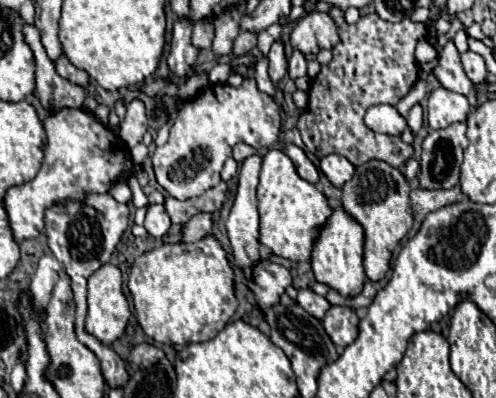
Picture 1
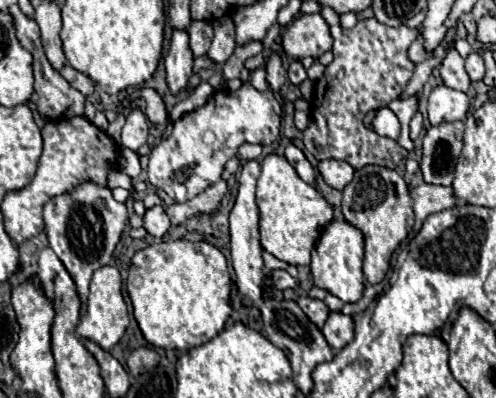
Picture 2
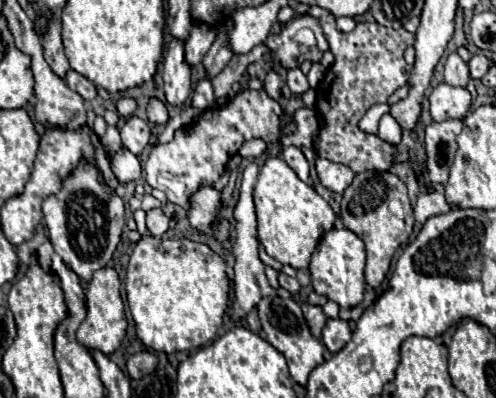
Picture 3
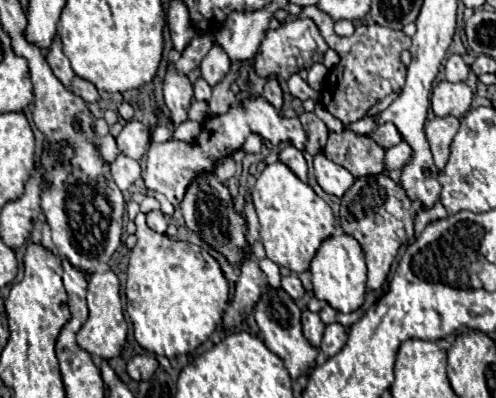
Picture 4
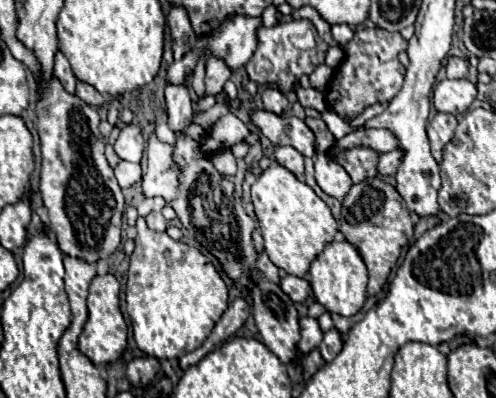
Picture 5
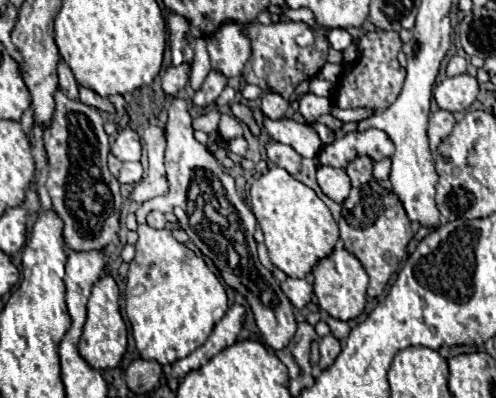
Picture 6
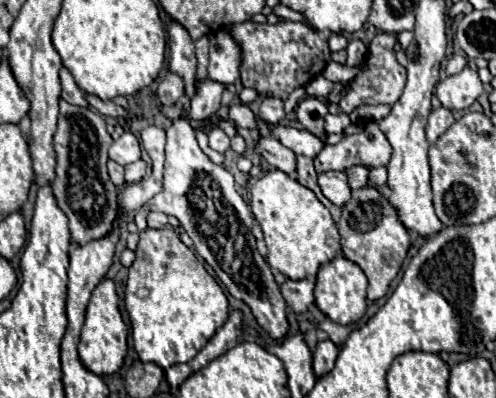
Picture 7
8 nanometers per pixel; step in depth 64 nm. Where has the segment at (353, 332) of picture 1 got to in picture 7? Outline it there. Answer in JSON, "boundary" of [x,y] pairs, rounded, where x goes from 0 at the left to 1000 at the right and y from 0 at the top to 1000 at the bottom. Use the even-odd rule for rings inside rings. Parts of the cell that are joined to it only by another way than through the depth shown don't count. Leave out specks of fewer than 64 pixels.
{"boundary":[[[669,854],[641,859],[641,874],[633,884],[633,940],[653,945],[653,935],[669,930],[669,915],[677,910],[685,874]]]}

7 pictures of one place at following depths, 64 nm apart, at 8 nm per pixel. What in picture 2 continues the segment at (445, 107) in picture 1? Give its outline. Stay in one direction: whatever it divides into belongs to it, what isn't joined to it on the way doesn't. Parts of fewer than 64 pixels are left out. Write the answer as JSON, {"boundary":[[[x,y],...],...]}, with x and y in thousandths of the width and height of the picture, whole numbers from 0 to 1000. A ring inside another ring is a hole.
{"boundary":[[[879,216],[863,246],[867,312],[883,317],[895,307],[940,302],[944,266],[948,266],[948,251],[935,231],[923,231],[899,216]]]}

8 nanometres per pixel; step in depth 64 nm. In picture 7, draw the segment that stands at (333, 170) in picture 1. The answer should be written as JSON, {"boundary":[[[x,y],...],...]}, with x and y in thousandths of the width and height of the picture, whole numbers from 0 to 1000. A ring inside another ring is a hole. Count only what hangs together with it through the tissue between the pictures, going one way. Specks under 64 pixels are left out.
{"boundary":[[[649,432],[641,442],[641,462],[649,487],[677,518],[694,518],[706,492],[706,467],[698,452],[698,432]]]}

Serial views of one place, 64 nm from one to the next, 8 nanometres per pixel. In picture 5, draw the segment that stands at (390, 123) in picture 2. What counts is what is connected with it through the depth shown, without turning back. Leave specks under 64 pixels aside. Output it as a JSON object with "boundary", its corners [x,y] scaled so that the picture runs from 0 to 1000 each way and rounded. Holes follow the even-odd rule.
{"boundary":[[[738,322],[730,332],[710,332],[710,337],[698,337],[694,347],[677,352],[669,382],[698,377],[698,372],[710,372],[710,367],[742,367],[742,372],[774,387],[774,382],[802,372],[802,352],[798,352],[794,332],[786,332],[778,322],[766,322],[766,327]]]}

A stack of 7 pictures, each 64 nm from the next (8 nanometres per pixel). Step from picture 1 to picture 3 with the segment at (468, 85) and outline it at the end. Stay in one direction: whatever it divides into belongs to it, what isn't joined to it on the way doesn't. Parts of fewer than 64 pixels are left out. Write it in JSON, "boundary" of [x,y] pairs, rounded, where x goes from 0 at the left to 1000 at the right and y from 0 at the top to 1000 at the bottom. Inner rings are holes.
{"boundary":[[[911,131],[899,146],[899,161],[895,161],[895,206],[907,211],[907,216],[931,216],[931,221],[940,221],[940,211],[948,206],[944,161],[919,131]]]}

